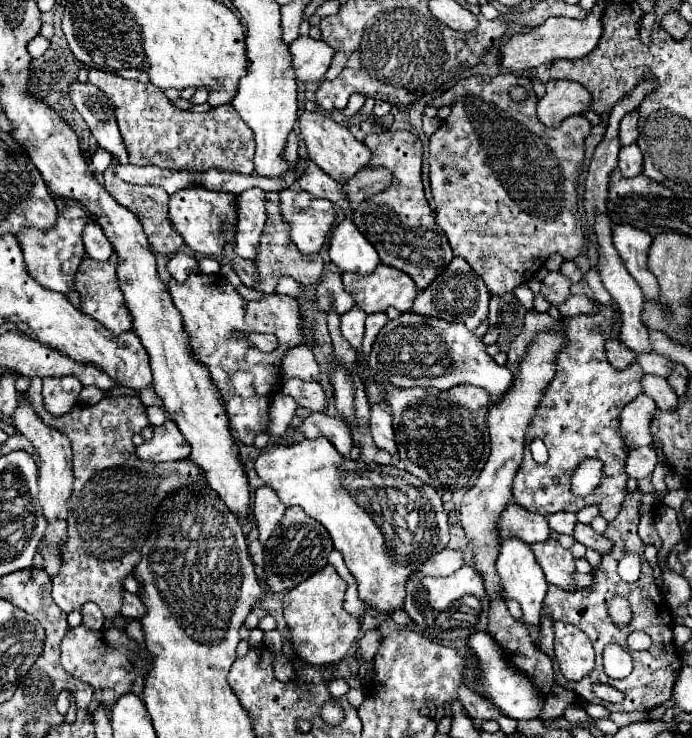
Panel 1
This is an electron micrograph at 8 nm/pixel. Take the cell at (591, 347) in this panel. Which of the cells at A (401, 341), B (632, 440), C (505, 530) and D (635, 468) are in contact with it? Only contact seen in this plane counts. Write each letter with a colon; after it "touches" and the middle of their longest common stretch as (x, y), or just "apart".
A: touches (510, 370)
B: touches (618, 420)
C: touches (528, 510)
D: touches (624, 465)

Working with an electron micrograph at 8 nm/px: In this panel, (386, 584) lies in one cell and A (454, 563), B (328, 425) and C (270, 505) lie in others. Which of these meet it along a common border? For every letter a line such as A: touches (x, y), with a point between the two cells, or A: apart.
A: touches (424, 560)
B: touches (327, 440)
C: touches (277, 495)

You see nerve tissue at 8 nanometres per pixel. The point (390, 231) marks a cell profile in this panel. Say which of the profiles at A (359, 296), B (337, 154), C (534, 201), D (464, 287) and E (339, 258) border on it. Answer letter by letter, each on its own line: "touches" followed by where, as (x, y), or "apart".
A: touches (404, 271)
B: touches (370, 153)
C: touches (443, 232)
D: touches (437, 275)
E: touches (365, 238)

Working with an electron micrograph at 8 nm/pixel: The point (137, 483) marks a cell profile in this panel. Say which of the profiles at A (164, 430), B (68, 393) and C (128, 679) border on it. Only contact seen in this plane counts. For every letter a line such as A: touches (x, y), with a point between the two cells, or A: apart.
A: touches (157, 461)
B: touches (46, 406)
C: touches (113, 623)

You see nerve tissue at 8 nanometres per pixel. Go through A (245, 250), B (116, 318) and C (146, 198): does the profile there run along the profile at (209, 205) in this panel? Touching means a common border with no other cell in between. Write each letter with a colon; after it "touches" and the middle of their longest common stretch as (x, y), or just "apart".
A: touches (237, 217)
B: apart
C: touches (173, 223)

